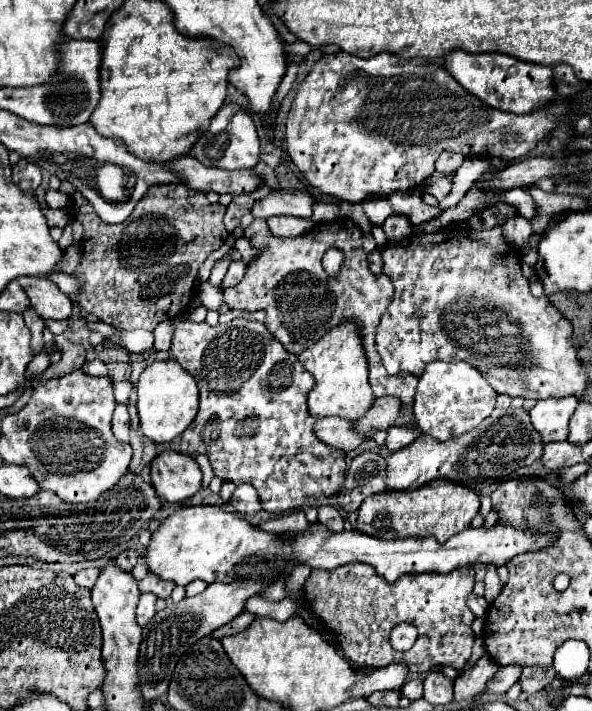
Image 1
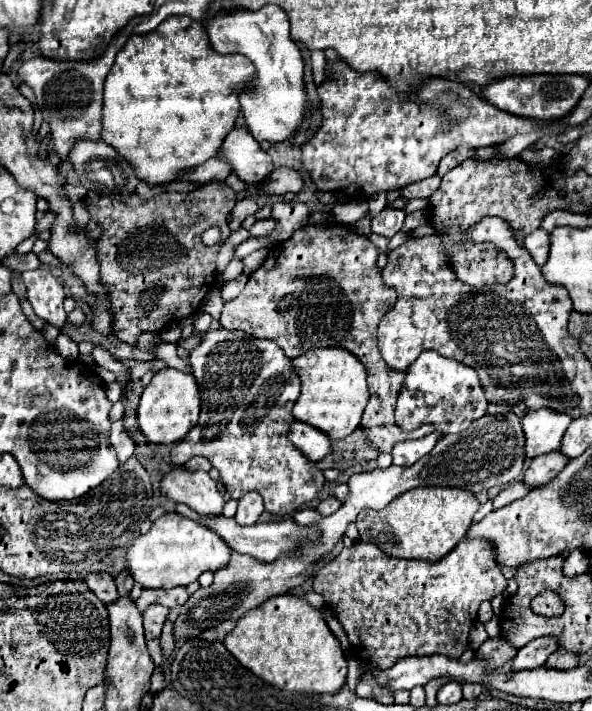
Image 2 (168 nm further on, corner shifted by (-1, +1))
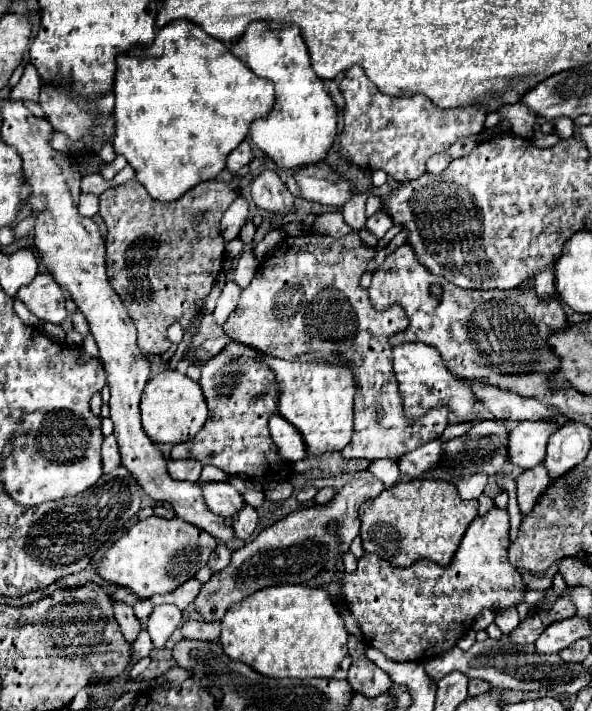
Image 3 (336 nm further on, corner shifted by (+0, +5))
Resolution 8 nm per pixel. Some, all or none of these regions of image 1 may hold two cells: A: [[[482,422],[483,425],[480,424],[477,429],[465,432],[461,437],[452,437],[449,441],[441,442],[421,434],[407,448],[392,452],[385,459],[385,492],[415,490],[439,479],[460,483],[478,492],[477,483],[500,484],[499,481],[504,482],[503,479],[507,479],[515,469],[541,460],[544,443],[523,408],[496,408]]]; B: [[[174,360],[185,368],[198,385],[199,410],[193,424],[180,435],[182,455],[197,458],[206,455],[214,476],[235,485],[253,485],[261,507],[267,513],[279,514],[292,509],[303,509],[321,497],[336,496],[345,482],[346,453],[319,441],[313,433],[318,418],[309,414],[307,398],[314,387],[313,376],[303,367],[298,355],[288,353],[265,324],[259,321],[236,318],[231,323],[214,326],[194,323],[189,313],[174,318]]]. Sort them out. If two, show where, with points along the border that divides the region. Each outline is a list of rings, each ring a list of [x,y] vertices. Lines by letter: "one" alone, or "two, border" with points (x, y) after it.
A: one
B: one

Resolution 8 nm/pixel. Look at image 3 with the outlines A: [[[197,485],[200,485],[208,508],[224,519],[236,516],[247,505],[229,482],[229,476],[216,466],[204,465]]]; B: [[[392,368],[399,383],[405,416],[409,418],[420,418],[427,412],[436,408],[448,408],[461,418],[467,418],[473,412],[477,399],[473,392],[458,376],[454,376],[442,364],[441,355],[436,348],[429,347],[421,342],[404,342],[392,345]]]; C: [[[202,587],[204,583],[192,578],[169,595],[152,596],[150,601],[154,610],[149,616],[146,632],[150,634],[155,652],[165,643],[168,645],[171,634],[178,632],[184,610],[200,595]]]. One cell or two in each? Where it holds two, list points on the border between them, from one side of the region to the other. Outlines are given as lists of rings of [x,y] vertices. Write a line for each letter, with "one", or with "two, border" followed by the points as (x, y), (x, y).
A: two, border (228, 481), (205, 481), (200, 485)
B: one
C: two, border (154, 605), (161, 602), (171, 603), (183, 611)

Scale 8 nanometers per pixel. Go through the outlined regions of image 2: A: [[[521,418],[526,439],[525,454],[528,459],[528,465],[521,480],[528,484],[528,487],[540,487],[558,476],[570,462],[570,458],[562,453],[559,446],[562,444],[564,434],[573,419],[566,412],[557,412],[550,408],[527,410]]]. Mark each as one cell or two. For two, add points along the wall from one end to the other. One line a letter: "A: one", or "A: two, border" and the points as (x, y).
A: two, border (558, 449), (547, 451), (528, 460)

